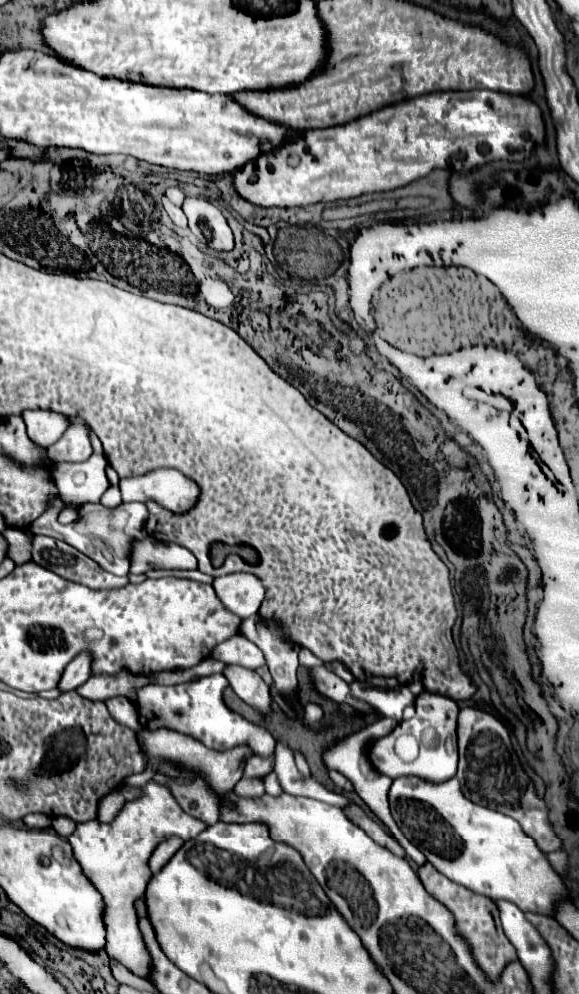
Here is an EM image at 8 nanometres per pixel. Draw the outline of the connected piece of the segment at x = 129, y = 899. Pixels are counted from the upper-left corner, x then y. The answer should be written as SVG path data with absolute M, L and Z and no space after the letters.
M152 778L148 784L142 786L142 794L136 800L126 802L112 822L100 822L98 818L80 822L76 824L74 834L68 838L74 850L74 858L106 900L108 956L116 958L140 978L150 976L152 958L146 948L146 942L142 940L134 902L146 892L146 886L154 876L148 866L148 860L162 840L170 836L192 840L202 830L206 830L206 826L208 824L204 820L190 816L180 808L170 784L162 784Z

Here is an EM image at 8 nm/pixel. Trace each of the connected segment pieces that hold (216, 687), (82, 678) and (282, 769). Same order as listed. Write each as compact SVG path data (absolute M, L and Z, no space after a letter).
M212 674L198 680L190 680L176 686L160 686L146 684L136 688L134 704L138 708L138 718L142 728L158 730L168 728L180 734L198 738L206 748L212 750L230 750L236 746L248 746L256 756L268 758L274 754L274 736L260 724L252 724L242 716L234 714L222 700L224 690L228 688L228 680L224 674Z
M80 652L64 670L62 674L62 680L60 680L60 688L62 692L66 690L74 690L78 688L80 684L84 684L88 678L90 678L90 670L92 670L92 656L90 652Z
M278 742L276 744L276 762L274 762L274 774L280 780L280 786L284 792L294 794L294 796L310 796L316 798L320 802L332 804L332 806L342 806L346 804L346 798L326 790L322 784L318 784L316 780L304 780L296 768L294 762L294 752L286 742Z

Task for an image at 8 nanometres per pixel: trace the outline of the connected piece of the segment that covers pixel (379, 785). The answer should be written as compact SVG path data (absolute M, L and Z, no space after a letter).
M380 718L378 722L368 724L364 730L348 736L348 738L342 740L338 746L330 748L330 750L324 754L324 762L326 762L326 766L328 766L330 770L336 768L336 770L340 770L344 776L348 776L348 780L354 784L354 790L358 792L358 796L360 796L360 798L368 804L368 808L388 826L388 830L390 830L392 836L400 842L400 846L406 850L406 854L408 854L418 866L424 866L424 864L426 864L426 856L424 856L416 846L412 846L412 844L408 842L408 838L400 832L400 828L396 826L396 822L394 822L394 818L392 818L390 802L388 802L388 790L390 790L390 786L392 786L392 778L386 776L386 774L376 772L376 768L366 760L366 752L368 752L370 744L374 744L380 736L388 736L388 734L394 730L394 726L396 726L396 722L390 720L390 718Z

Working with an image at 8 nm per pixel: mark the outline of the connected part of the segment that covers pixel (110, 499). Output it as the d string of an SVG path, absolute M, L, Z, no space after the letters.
M110 486L110 488L104 492L104 496L100 498L100 504L104 504L104 506L118 506L120 502L122 502L122 498L120 498L118 486Z

